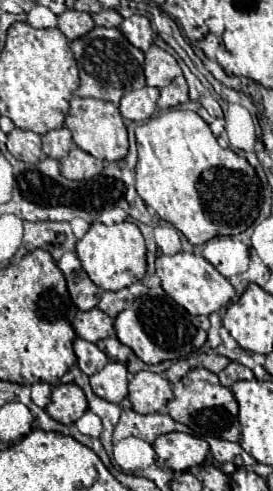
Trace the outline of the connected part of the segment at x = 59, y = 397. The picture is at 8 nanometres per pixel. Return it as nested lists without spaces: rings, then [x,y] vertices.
[[[57,384],[51,394],[51,402],[45,408],[49,416],[61,424],[77,422],[87,410],[87,398],[77,384]]]

